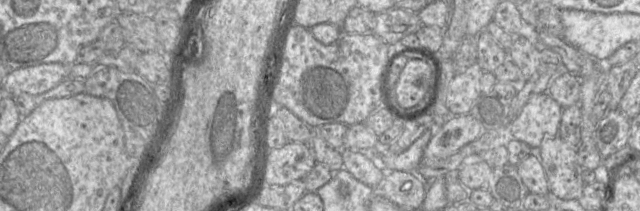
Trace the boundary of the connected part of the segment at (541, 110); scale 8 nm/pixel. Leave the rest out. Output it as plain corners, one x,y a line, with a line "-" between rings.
547,93
533,96
508,126
507,137
538,149
547,139
558,137
563,108

